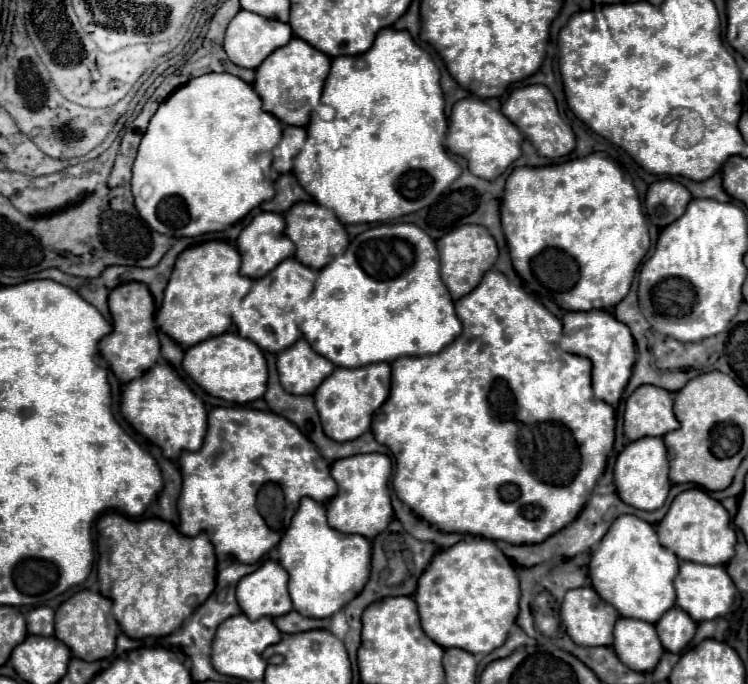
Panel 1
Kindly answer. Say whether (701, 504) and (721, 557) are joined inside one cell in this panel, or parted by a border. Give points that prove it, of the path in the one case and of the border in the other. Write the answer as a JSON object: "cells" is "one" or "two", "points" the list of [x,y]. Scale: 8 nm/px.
{"cells":"one","points":[[711,550]]}

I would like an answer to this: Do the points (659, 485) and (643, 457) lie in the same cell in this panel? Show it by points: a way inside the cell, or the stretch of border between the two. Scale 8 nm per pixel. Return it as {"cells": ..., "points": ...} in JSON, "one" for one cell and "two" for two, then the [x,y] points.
{"cells":"one","points":[[657,469]]}

